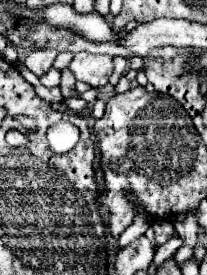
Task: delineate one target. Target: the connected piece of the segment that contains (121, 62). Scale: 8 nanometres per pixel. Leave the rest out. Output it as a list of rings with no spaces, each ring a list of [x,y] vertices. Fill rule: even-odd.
[[[116,56],[113,59],[114,62],[114,72],[109,78],[109,83],[113,86],[116,86],[119,79],[125,74],[124,71],[127,69],[128,61],[126,58],[121,56]]]

